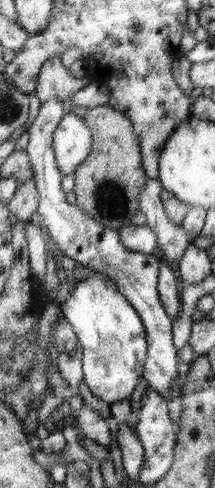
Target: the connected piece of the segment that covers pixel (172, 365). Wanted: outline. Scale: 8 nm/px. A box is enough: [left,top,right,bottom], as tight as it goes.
[26,99,179,400]

